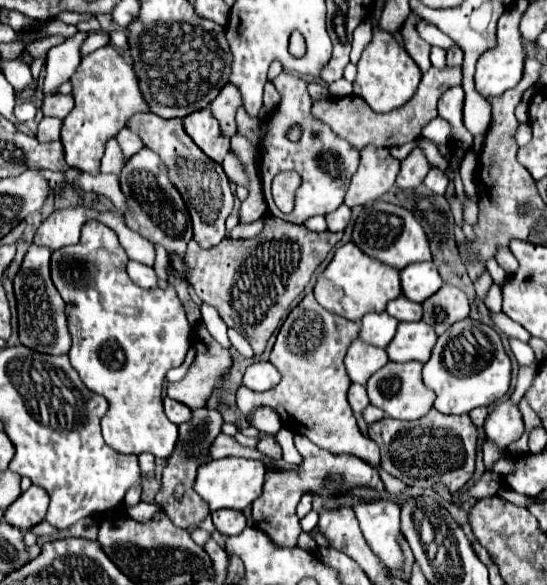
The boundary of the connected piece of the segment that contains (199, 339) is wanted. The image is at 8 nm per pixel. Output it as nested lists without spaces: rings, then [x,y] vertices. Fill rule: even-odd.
[[[203,324],[193,330],[191,344],[197,350],[195,362],[191,364],[187,376],[181,382],[173,382],[173,384],[167,386],[167,396],[169,398],[175,398],[175,400],[179,400],[183,404],[187,404],[191,410],[197,410],[197,408],[203,408],[207,404],[207,400],[211,398],[211,392],[213,392],[215,384],[219,382],[219,376],[223,376],[223,372],[229,372],[231,370],[233,358],[231,358],[229,350],[223,350],[223,346],[213,340],[213,336],[205,330]]]

